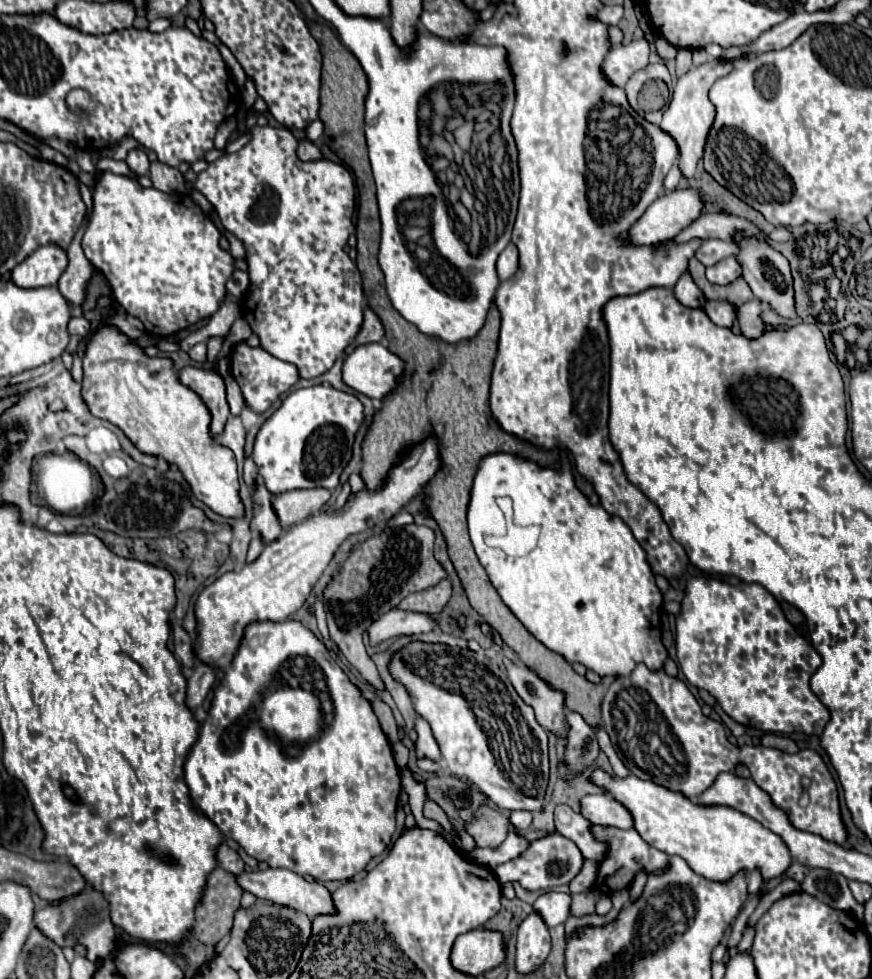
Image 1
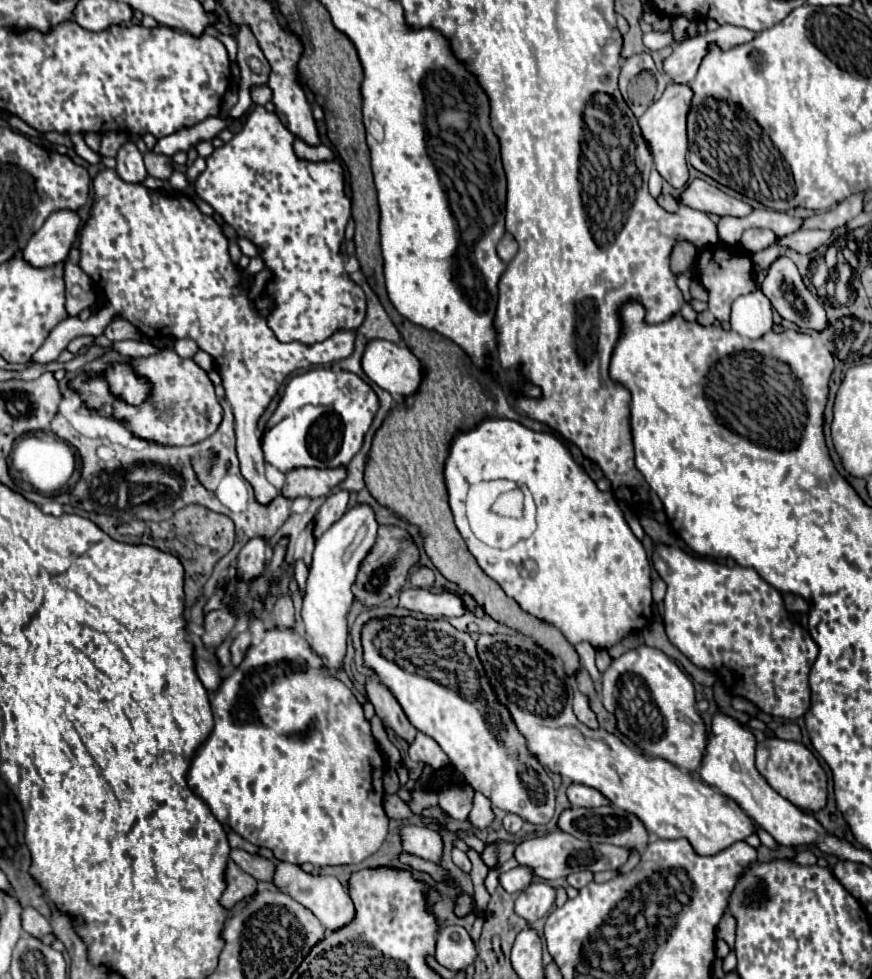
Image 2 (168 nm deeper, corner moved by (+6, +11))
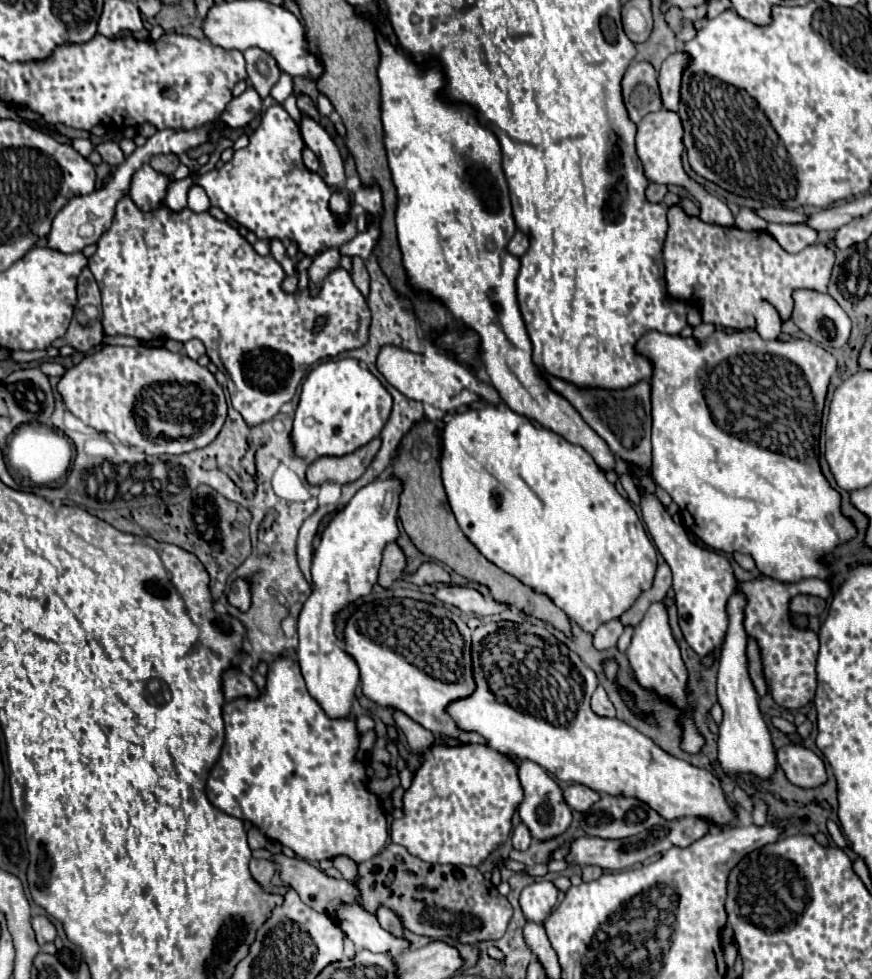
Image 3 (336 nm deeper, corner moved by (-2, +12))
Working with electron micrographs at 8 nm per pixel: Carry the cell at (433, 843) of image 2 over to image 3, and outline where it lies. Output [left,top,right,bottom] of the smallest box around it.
[391,744,523,866]

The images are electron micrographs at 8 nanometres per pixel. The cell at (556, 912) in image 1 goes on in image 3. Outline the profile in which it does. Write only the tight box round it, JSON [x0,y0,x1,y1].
[519,880,559,924]

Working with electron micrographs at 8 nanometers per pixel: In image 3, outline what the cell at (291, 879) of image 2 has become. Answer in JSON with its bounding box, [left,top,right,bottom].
[333,902,409,956]

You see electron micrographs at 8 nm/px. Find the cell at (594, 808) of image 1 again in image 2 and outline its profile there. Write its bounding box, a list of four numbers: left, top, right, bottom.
[567,783,609,807]

